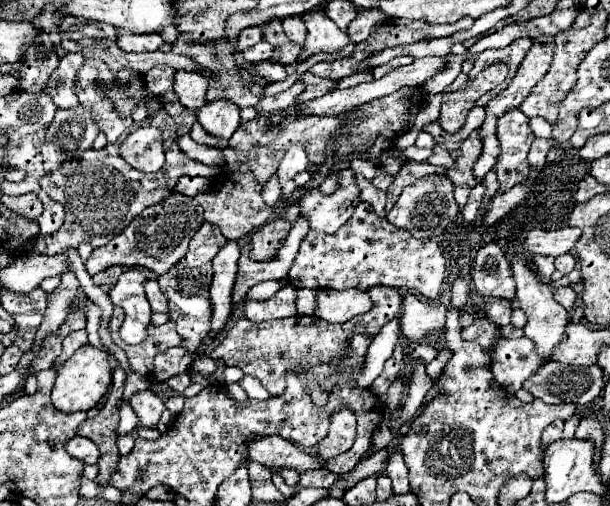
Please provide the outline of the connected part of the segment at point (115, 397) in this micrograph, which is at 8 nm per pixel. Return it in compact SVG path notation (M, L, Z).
M117 366L117 370L113 372L113 386L111 386L111 392L109 392L103 408L99 410L99 414L95 418L87 418L83 422L83 426L79 426L79 434L85 436L85 438L91 438L101 452L99 474L97 474L95 482L103 488L109 486L109 480L115 474L115 468L117 468L117 462L119 462L115 428L117 428L117 422L119 422L125 376L127 376L127 372L121 366Z

